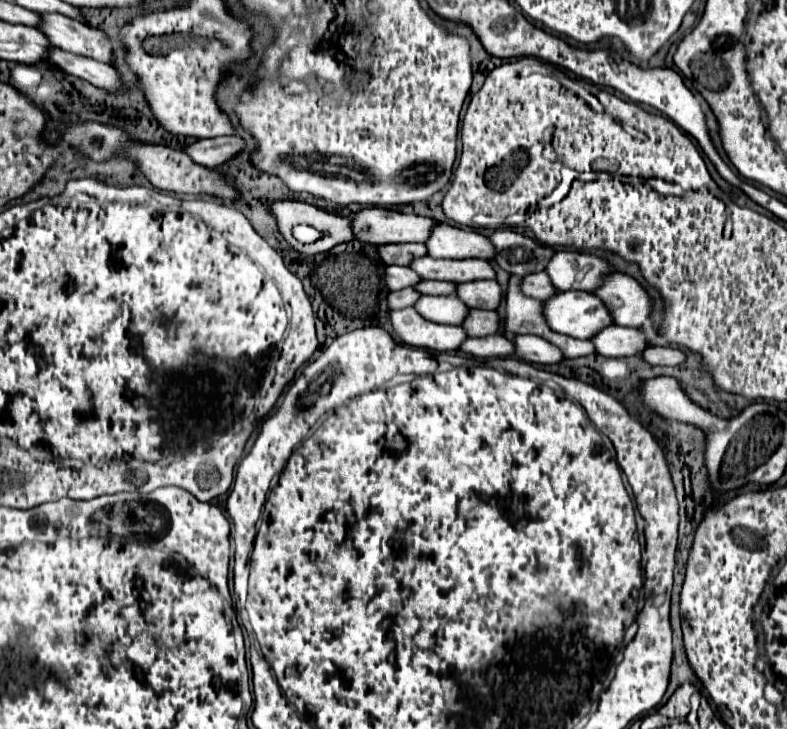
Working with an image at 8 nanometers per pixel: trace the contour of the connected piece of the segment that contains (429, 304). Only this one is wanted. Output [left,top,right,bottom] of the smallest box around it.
[415,296,469,324]

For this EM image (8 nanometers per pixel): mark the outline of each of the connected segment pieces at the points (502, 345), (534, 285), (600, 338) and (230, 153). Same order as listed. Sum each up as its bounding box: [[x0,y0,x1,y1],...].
[[461,336,515,358],[521,272,555,300],[593,326,649,358],[185,136,251,168]]

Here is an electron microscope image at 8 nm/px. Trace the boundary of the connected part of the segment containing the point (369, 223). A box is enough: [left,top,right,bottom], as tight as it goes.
[353,208,437,244]

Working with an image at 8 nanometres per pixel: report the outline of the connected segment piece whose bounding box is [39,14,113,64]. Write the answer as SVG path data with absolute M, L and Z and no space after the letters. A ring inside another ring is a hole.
M43 14L45 22L39 26L43 34L57 46L71 54L83 54L97 62L113 64L113 48L109 36L97 28L85 26L63 14Z

